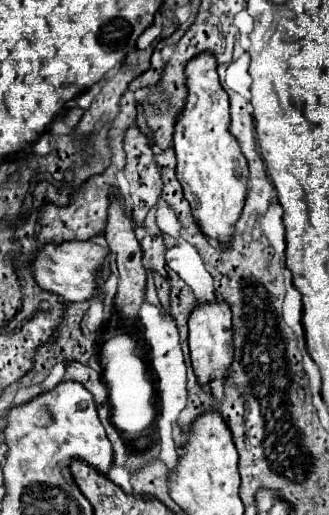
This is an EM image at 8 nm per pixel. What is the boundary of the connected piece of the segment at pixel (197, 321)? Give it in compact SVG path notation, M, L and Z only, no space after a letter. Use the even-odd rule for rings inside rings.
M216 297L216 301L212 305L198 305L196 303L196 307L188 319L188 329L190 329L188 345L190 345L192 367L194 367L194 373L200 381L200 385L208 385L214 377L224 379L226 371L230 367L230 361L232 361L232 349L234 349L228 305L224 305L224 301L220 301L220 297Z

